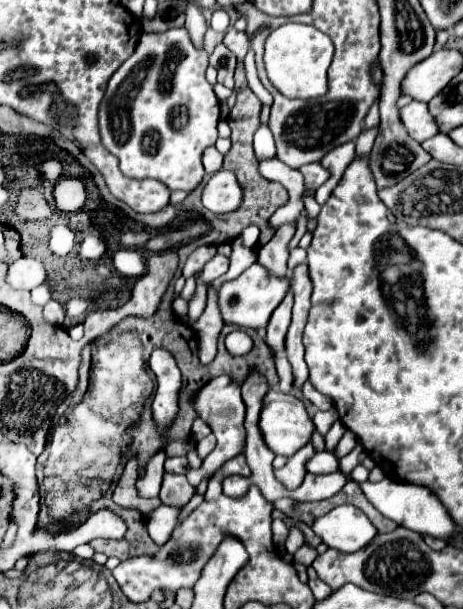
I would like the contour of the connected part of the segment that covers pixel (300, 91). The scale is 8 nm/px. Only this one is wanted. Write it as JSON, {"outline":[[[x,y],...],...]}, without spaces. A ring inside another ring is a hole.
{"outline":[[[285,24],[275,28],[265,42],[265,68],[273,86],[287,98],[319,98],[327,92],[327,70],[334,45],[321,30],[307,24]]]}

